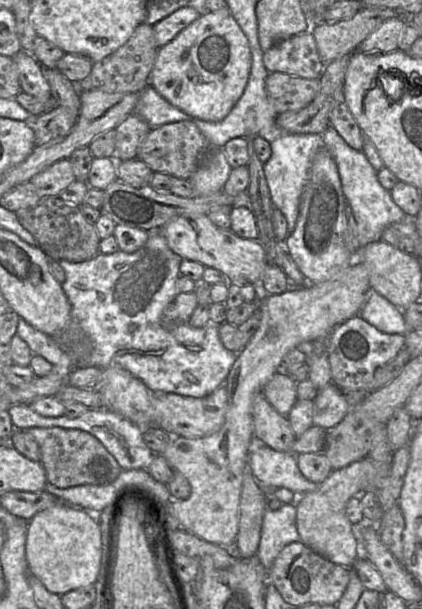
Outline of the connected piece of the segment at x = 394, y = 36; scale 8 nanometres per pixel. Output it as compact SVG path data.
M392 17L375 29L358 49L364 53L387 53L398 49L404 17Z

